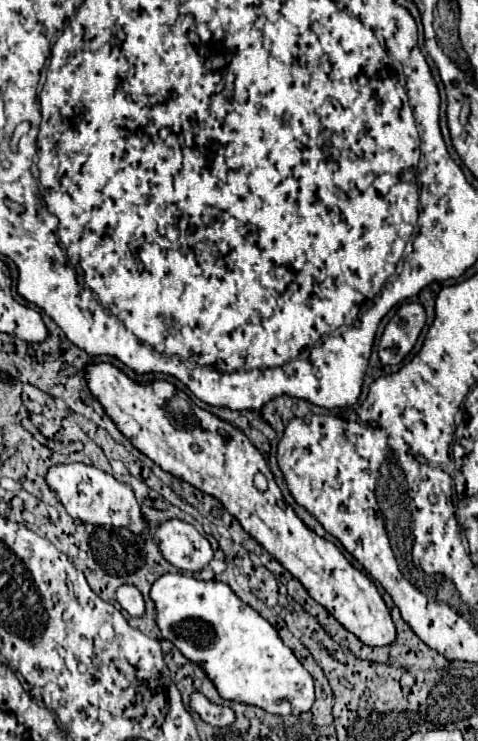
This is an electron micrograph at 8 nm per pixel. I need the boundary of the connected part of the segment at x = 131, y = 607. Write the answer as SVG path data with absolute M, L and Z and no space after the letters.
M120 586L116 590L116 600L130 616L142 616L144 614L144 602L142 602L142 594L138 588Z

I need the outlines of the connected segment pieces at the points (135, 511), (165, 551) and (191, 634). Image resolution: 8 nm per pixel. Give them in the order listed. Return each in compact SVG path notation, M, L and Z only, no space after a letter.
M58 464L48 470L46 482L50 488L58 492L58 498L68 510L68 514L74 518L80 518L82 522L92 522L98 526L106 524L116 528L128 526L132 532L144 530L144 524L140 524L142 512L134 498L132 488L128 484L118 482L112 474L106 474L100 468L86 466L86 464Z
M168 520L154 530L160 552L172 566L186 572L200 572L214 556L210 542L188 522Z
M162 574L150 588L154 600L156 624L166 640L170 640L190 662L198 664L212 680L218 694L230 702L258 706L270 714L302 714L314 704L314 680L298 662L292 650L280 640L276 628L266 622L256 610L244 604L228 584L202 582L184 574Z

